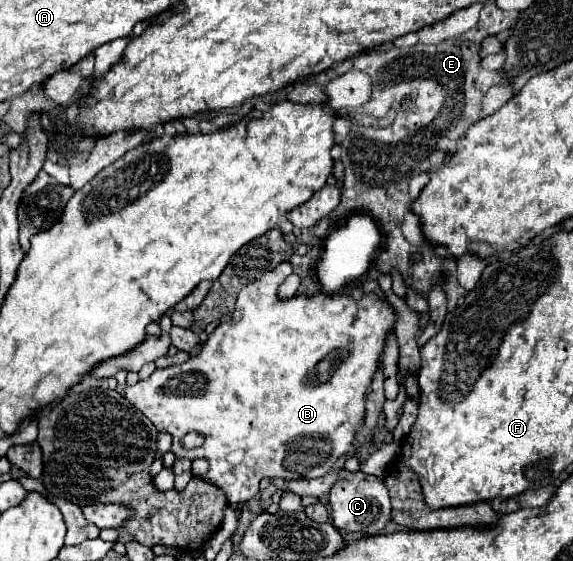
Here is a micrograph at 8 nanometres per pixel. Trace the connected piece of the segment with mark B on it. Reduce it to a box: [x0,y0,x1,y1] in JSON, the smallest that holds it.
[125,262,397,504]

